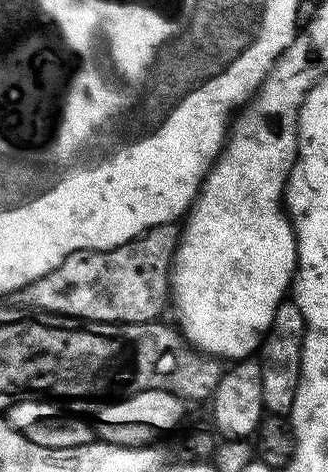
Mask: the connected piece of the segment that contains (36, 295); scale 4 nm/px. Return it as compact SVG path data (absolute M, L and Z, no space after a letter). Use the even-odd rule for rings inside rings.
M167 221L158 227L104 251L78 251L69 253L57 269L45 273L37 281L25 285L17 292L18 302L28 309L48 311L58 315L72 315L78 319L102 323L153 323L160 318L163 306L168 306L171 289L171 260L175 258L175 246L179 243L180 228Z

